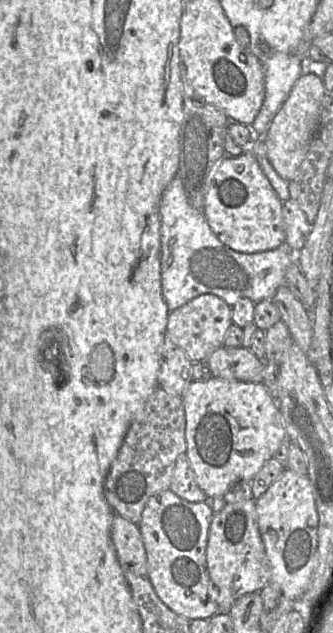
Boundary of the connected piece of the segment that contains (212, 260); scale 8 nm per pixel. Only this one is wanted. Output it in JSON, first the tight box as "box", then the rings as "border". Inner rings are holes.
{"box":[159,176,299,312],"border":[[[177,176],[162,193],[159,216],[161,288],[170,312],[204,294],[216,295],[231,307],[241,298],[249,298],[255,304],[265,299],[273,300],[278,288],[285,284],[287,268],[297,262],[299,251],[291,251],[284,244],[277,249],[257,253],[241,253],[227,247],[212,232],[204,212],[188,203],[182,182]]]}

